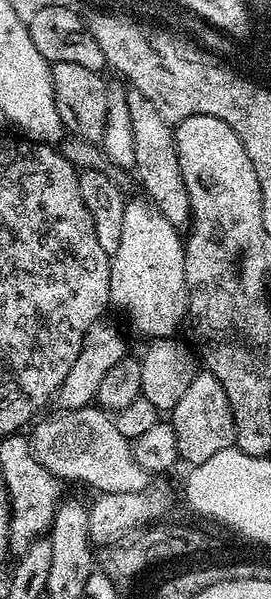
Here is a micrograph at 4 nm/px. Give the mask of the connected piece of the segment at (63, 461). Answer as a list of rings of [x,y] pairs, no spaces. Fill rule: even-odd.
[[[93,404],[57,412],[52,417],[43,416],[33,426],[32,448],[45,469],[68,483],[83,481],[98,493],[143,493],[150,488],[152,474],[134,461],[131,438],[120,435],[120,427],[109,412]]]

